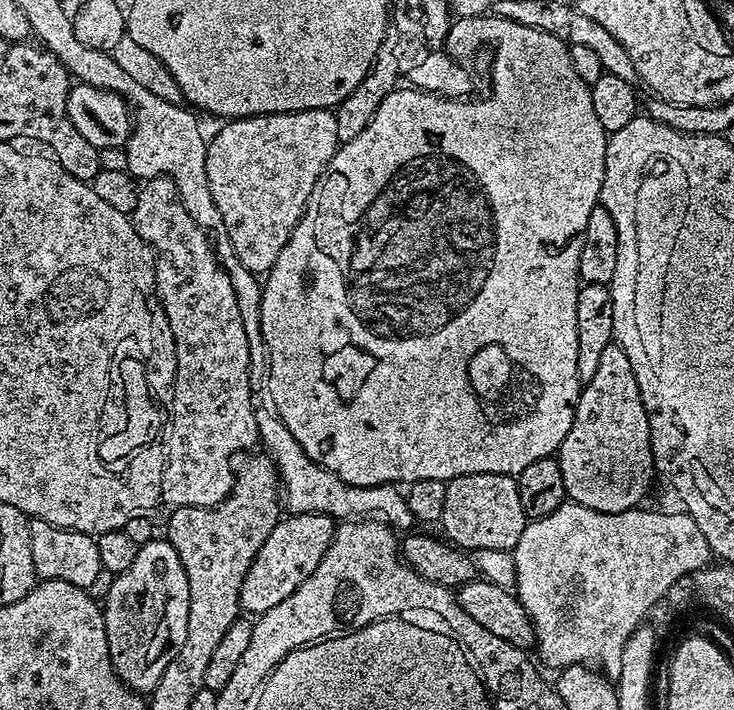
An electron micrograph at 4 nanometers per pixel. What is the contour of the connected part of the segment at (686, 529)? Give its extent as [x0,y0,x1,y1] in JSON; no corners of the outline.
[511,502,714,678]

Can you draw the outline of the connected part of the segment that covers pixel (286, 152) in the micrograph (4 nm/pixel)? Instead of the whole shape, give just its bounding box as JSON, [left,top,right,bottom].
[206,108,340,274]

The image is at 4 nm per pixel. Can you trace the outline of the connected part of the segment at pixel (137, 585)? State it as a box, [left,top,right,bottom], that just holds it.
[102,538,190,694]

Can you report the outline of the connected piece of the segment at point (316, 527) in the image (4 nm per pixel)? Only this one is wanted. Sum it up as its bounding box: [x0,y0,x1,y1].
[240,514,336,617]

